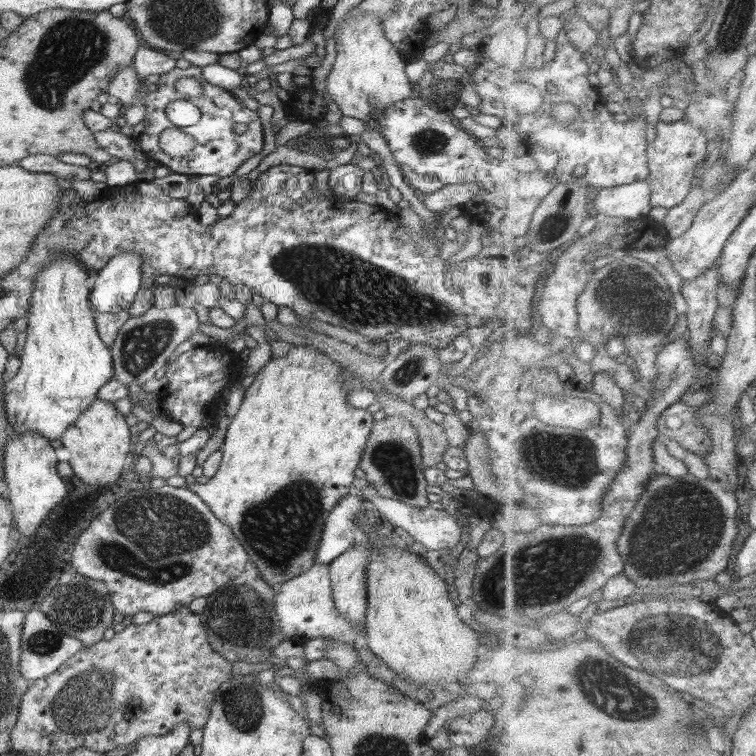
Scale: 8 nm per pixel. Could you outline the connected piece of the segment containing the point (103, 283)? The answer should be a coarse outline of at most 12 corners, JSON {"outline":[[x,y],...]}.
{"outline":[[123,252],[92,278],[94,312],[129,310],[141,256]]}

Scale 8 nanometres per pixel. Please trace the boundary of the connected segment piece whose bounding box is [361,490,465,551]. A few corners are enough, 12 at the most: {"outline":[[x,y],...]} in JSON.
{"outline":[[370,490],[377,515],[428,550],[458,546],[462,523],[444,509],[410,506]]}

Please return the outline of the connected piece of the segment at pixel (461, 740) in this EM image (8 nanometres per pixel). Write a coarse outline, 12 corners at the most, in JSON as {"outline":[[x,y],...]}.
{"outline":[[487,707],[455,717],[452,745],[482,747],[494,726]]}

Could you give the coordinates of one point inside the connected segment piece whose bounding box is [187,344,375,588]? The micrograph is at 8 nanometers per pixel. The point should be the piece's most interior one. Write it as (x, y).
(289, 455)

